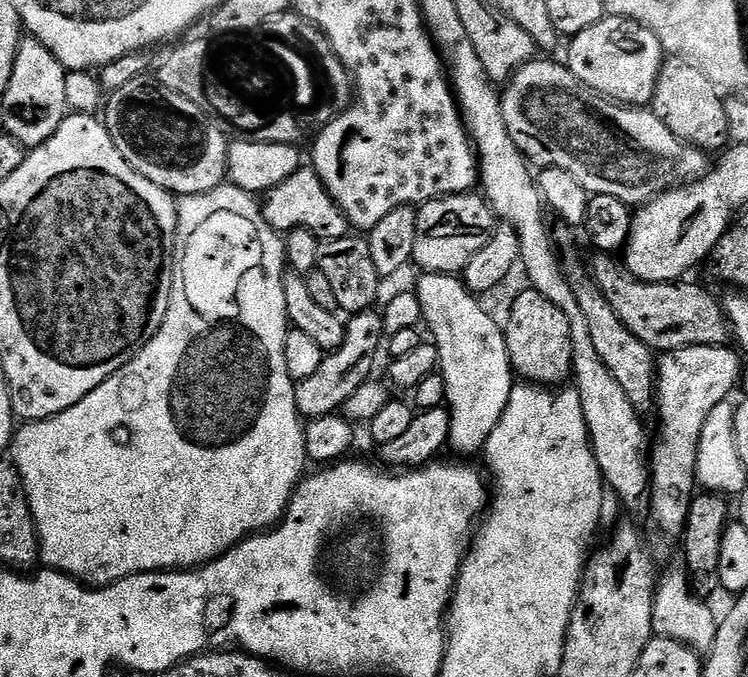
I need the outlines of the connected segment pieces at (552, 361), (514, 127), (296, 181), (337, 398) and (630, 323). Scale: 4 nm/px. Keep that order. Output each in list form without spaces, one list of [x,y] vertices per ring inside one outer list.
[[[527,290],[512,304],[508,324],[503,325],[515,375],[521,381],[541,386],[560,386],[574,376],[574,346],[566,314],[540,292]]]
[[[533,58],[529,64],[524,64],[507,81],[505,88],[508,89],[503,89],[500,97],[510,136],[533,165],[566,170],[582,182],[589,194],[618,198],[630,206],[643,206],[671,188],[692,184],[708,175],[709,153],[692,148],[670,134],[655,112],[644,106],[618,104],[606,96],[599,96],[570,71],[567,63],[555,64],[552,58],[540,59]]]
[[[302,166],[293,176],[286,178],[282,186],[274,186],[274,190],[263,197],[262,211],[269,228],[281,234],[292,232],[296,228],[305,228],[323,242],[337,240],[350,232],[346,214],[334,202],[322,178],[318,178],[315,168],[311,166]]]
[[[376,310],[358,312],[347,321],[347,326],[346,338],[339,350],[335,354],[325,355],[318,371],[296,384],[296,405],[301,417],[317,420],[323,416],[337,415],[350,394],[354,394],[354,390],[358,390],[358,386],[365,384],[373,375],[372,367],[376,364],[380,348],[382,352],[382,341],[386,336],[383,315]]]
[[[608,254],[597,257],[590,264],[597,286],[614,306],[618,318],[622,318],[624,325],[642,342],[646,342],[653,353],[671,354],[675,348],[690,346],[719,348],[729,343],[730,325],[723,303],[719,299],[715,300],[702,285],[689,282],[642,282],[634,278],[634,274],[630,274],[619,259]]]

